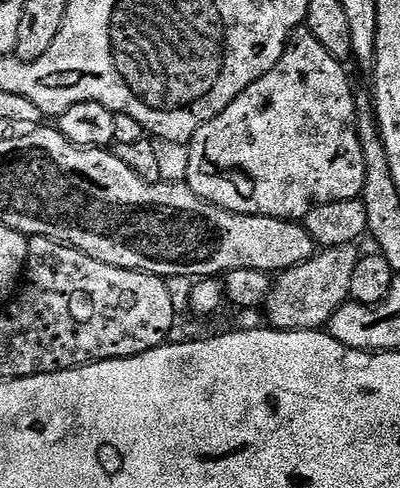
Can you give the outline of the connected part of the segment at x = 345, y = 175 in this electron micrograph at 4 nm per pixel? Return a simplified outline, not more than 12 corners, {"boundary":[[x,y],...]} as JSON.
{"boundary":[[308,32],[195,132],[185,182],[304,220],[365,183],[355,86]]}

